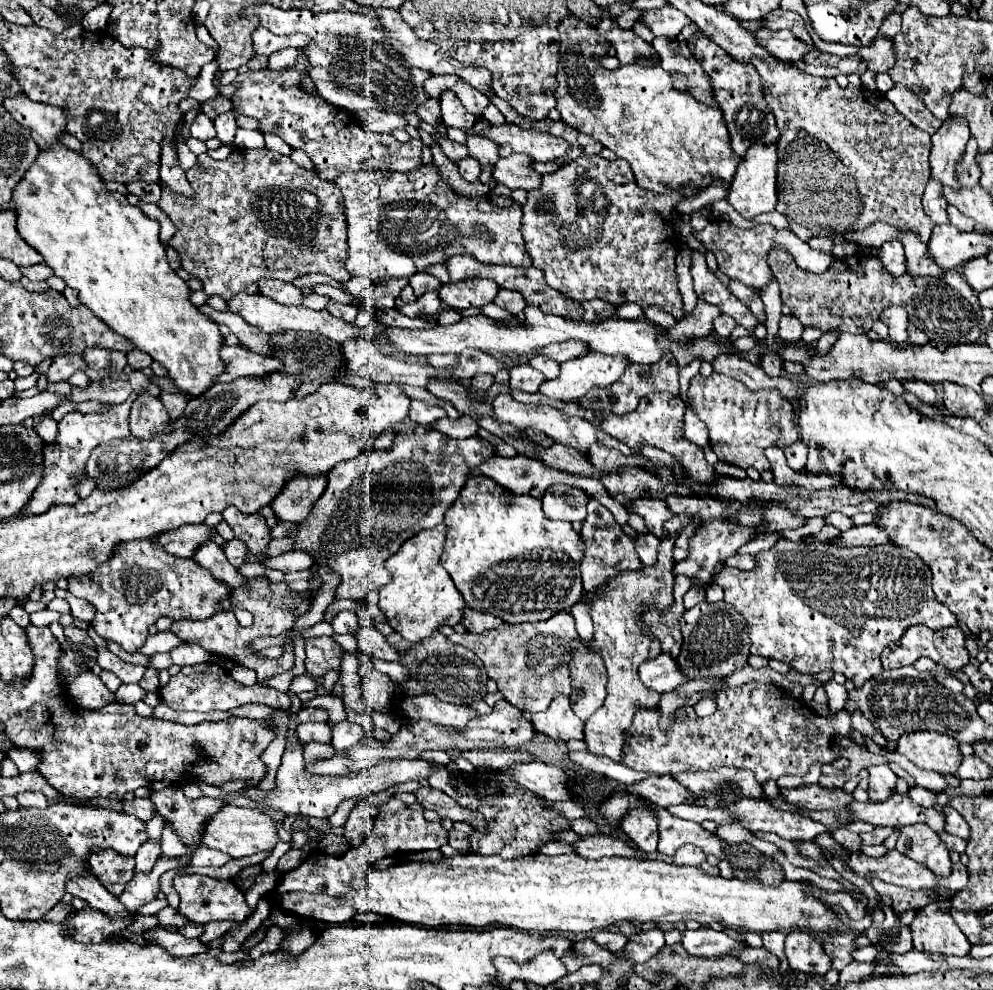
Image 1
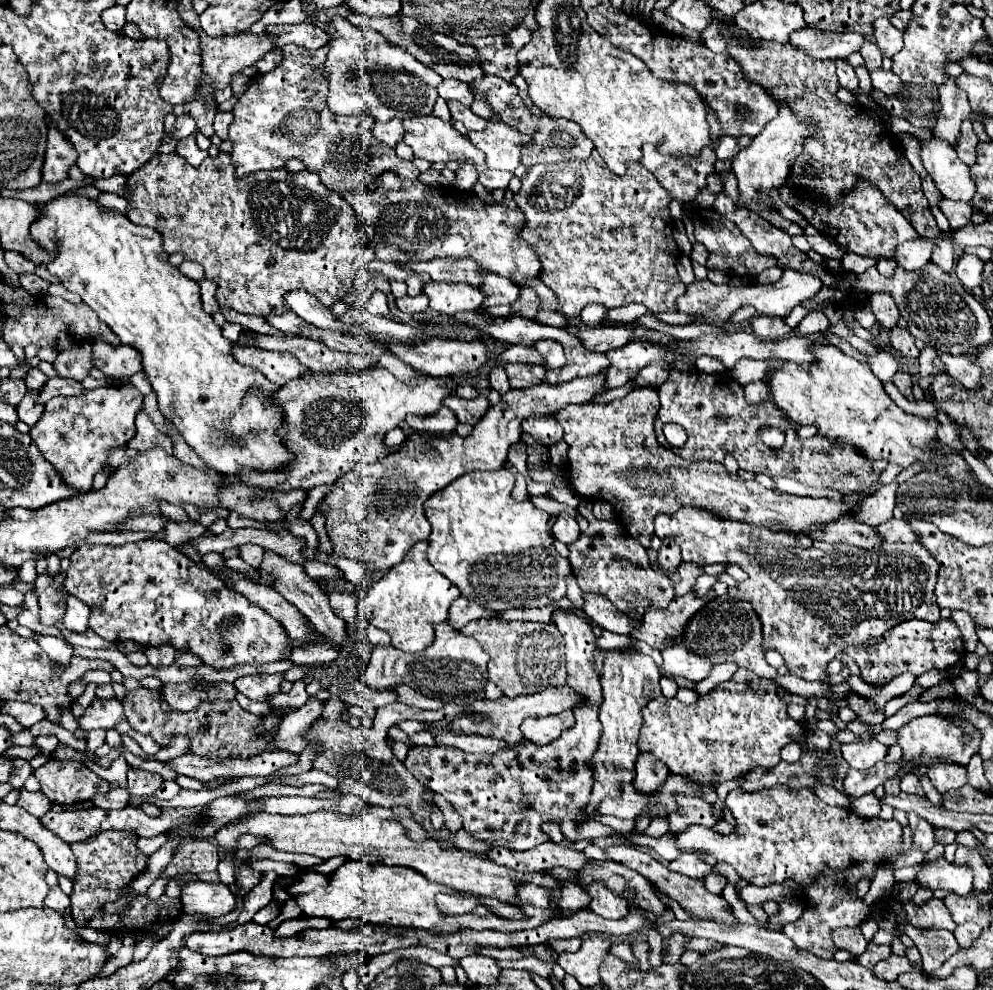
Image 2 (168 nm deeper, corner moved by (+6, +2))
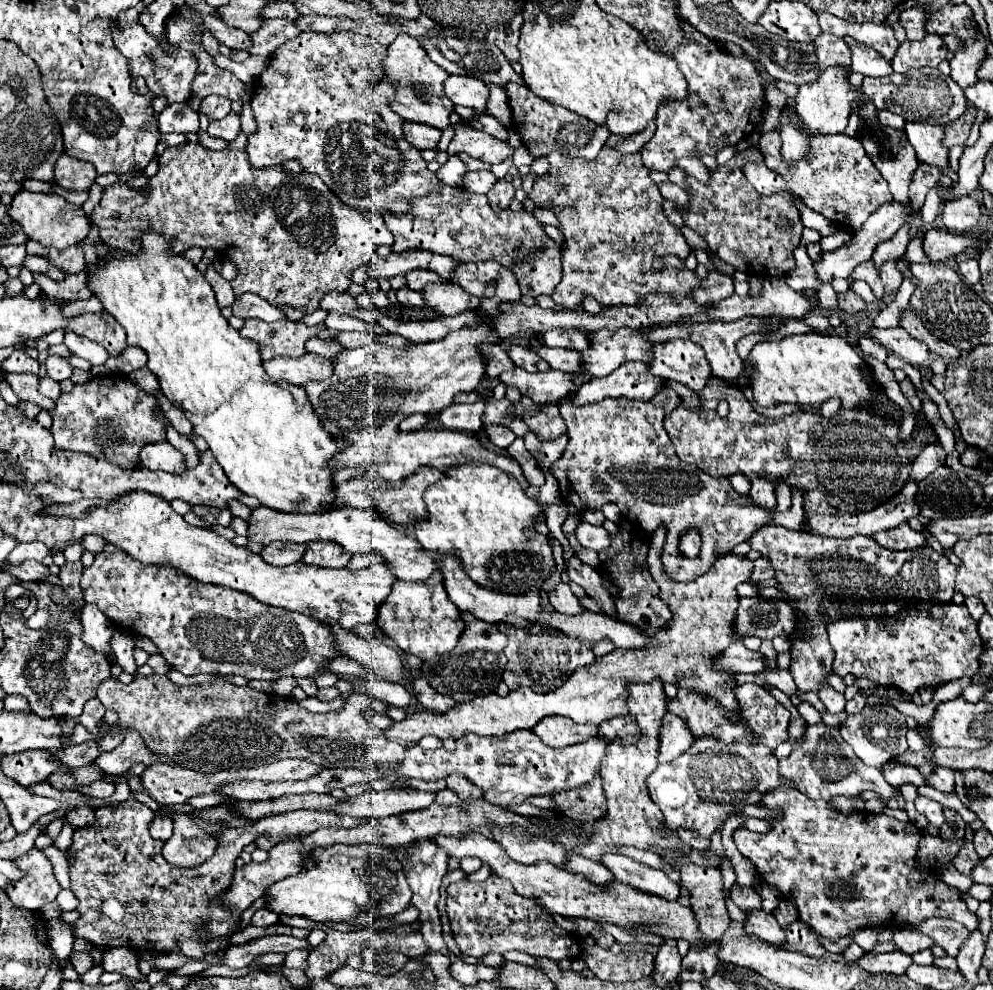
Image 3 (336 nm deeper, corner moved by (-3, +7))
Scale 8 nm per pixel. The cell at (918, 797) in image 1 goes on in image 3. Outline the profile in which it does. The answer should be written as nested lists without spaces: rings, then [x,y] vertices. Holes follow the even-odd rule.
[[[887,762],[882,766],[881,772],[883,773],[883,777],[885,777],[885,781],[889,785],[893,785],[893,787],[899,787],[903,783],[911,783],[915,787],[923,785],[923,775],[919,773],[917,767]]]

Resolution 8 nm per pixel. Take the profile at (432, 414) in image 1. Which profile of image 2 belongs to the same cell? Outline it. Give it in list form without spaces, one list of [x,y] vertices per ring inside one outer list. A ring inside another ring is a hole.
[[[442,406],[442,410],[434,416],[412,416],[410,418],[410,426],[418,432],[418,434],[430,434],[430,436],[444,436],[444,434],[452,434],[458,426],[458,418],[456,414]]]

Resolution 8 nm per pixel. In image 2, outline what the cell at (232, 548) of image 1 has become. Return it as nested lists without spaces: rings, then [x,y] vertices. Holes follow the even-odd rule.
[[[240,546],[240,558],[252,566],[252,568],[260,568],[262,558],[264,558],[264,550],[260,546]]]

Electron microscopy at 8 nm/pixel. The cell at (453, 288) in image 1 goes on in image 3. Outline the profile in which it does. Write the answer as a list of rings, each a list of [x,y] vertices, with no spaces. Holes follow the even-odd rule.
[[[443,281],[443,283],[429,283],[423,289],[425,301],[427,305],[437,311],[439,315],[457,315],[463,313],[467,309],[477,309],[479,307],[479,297],[469,295],[465,289],[461,289],[459,285],[451,283],[451,281]]]

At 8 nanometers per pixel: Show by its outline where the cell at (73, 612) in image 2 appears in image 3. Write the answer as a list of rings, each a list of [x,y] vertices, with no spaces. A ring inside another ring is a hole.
[[[87,603],[79,613],[79,623],[83,629],[83,643],[91,645],[95,651],[103,655],[111,655],[109,639],[115,631],[115,625],[111,623],[109,627],[109,619],[99,611],[99,607]]]

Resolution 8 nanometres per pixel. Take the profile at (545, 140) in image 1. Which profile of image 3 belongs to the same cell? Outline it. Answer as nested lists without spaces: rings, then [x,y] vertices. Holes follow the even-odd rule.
[[[455,125],[455,137],[447,151],[449,155],[465,151],[485,163],[503,163],[513,155],[513,147],[507,141],[499,141],[489,133],[483,133],[469,125]]]

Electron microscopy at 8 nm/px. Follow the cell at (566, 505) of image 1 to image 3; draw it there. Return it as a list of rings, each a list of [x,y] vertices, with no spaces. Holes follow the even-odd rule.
[[[581,521],[581,523],[577,525],[575,537],[577,537],[577,541],[579,541],[583,547],[587,547],[587,549],[599,551],[599,549],[609,547],[609,535],[607,535],[607,531],[605,531],[603,527],[589,525],[587,521]]]

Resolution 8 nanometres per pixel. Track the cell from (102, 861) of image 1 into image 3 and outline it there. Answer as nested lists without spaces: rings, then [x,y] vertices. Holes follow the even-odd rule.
[[[131,797],[131,799],[123,801],[119,807],[99,807],[95,813],[97,813],[95,825],[73,833],[71,851],[75,855],[75,865],[69,869],[69,873],[71,873],[71,891],[79,899],[77,911],[81,913],[81,919],[75,921],[73,937],[75,939],[83,937],[101,949],[131,947],[131,949],[141,949],[141,951],[153,949],[153,951],[163,951],[163,953],[177,951],[175,937],[181,933],[195,935],[197,925],[201,925],[203,921],[209,921],[209,929],[213,931],[215,937],[227,935],[237,929],[237,923],[241,921],[241,917],[235,917],[229,911],[225,911],[215,901],[215,897],[221,895],[231,885],[231,877],[235,871],[235,859],[243,853],[243,847],[253,843],[257,837],[265,835],[269,839],[287,839],[287,837],[297,837],[303,833],[313,833],[323,827],[347,827],[349,829],[349,827],[361,825],[361,821],[369,821],[369,819],[355,819],[349,815],[335,815],[335,813],[325,813],[325,811],[301,809],[295,813],[285,813],[279,817],[261,819],[251,827],[237,827],[237,829],[227,827],[217,837],[219,849],[215,851],[215,855],[209,861],[205,861],[203,865],[191,867],[191,869],[183,869],[183,867],[173,867],[163,859],[163,855],[161,855],[163,841],[155,841],[149,835],[149,823],[153,821],[153,811],[149,807],[145,807],[143,803],[139,803],[137,799]]]

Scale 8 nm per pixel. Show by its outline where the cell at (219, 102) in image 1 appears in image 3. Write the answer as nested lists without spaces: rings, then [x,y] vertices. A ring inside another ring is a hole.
[[[243,101],[243,113],[241,113],[241,129],[245,133],[253,131],[255,129],[255,123],[253,123],[253,113],[251,113],[251,101]]]

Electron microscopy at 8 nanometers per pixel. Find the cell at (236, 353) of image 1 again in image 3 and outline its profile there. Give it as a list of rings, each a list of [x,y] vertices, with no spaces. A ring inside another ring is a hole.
[[[305,353],[305,357],[297,357],[297,359],[289,359],[289,357],[273,357],[271,361],[263,361],[263,369],[267,371],[267,375],[273,379],[273,381],[287,381],[287,383],[293,383],[293,385],[303,385],[311,379],[327,379],[333,371],[331,367],[331,361],[327,361],[325,357],[321,355],[315,355],[315,353]]]

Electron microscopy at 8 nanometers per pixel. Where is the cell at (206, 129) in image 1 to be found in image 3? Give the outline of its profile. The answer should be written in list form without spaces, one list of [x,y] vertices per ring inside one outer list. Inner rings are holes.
[[[219,95],[205,97],[199,105],[199,113],[207,115],[209,121],[219,121],[219,119],[227,117],[229,111],[231,111],[231,101],[227,101],[225,97],[219,97]]]

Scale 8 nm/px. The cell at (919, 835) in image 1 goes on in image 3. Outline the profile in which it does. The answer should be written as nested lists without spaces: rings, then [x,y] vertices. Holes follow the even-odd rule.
[[[917,797],[915,799],[915,809],[919,811],[919,813],[923,813],[925,817],[927,817],[927,821],[931,823],[931,825],[935,825],[935,827],[941,827],[943,825],[943,821],[945,821],[945,817],[943,817],[943,807],[937,803],[937,801],[931,801],[931,799],[927,799],[927,797]]]

